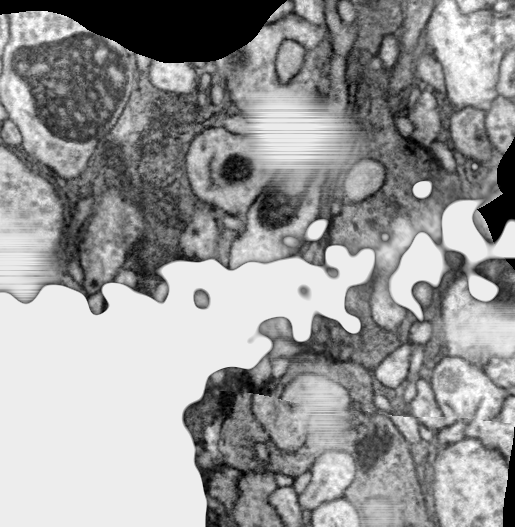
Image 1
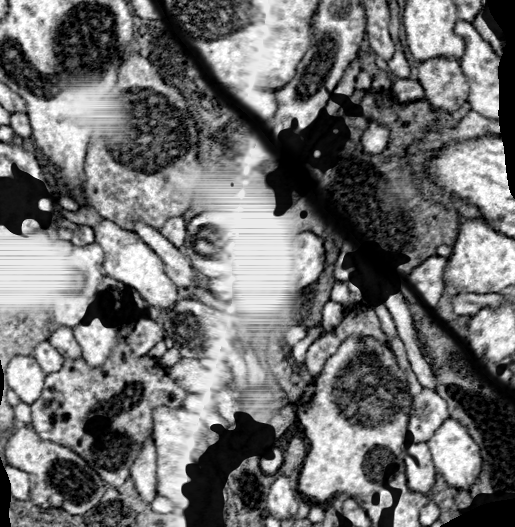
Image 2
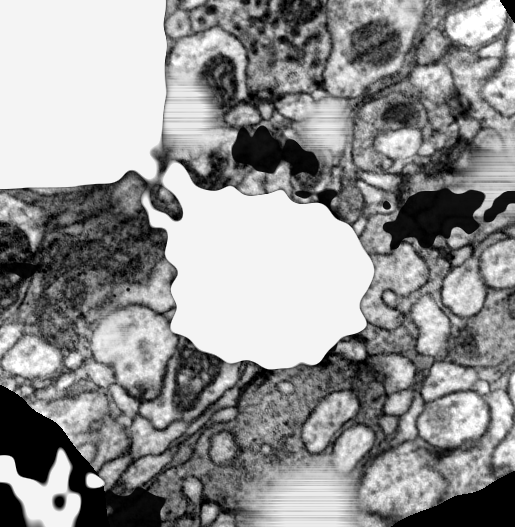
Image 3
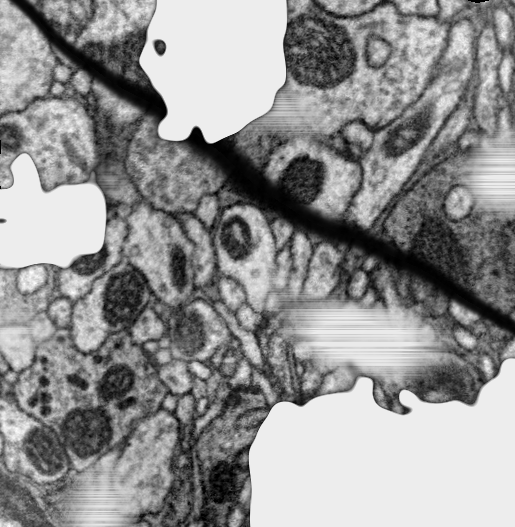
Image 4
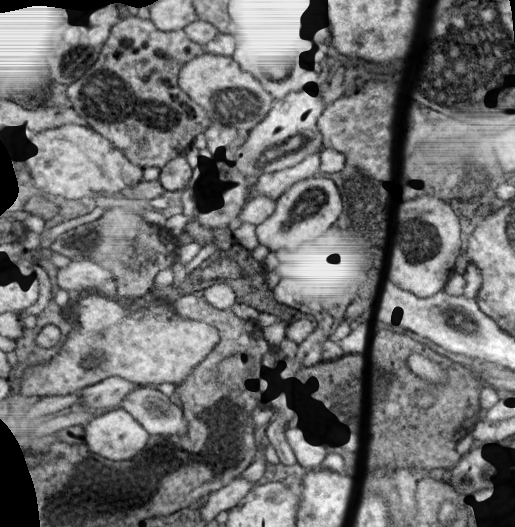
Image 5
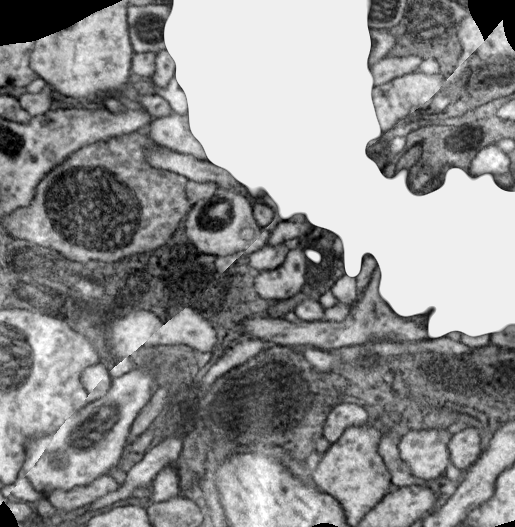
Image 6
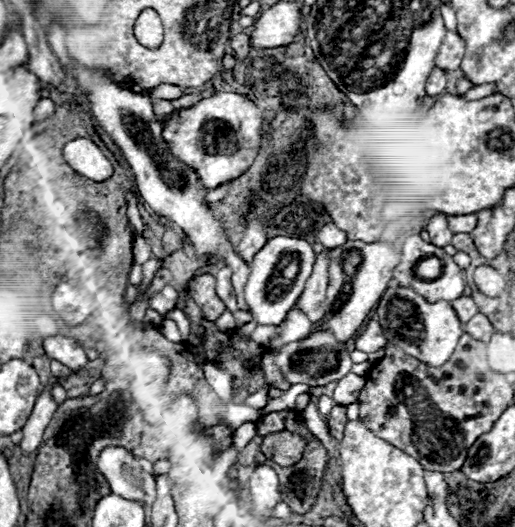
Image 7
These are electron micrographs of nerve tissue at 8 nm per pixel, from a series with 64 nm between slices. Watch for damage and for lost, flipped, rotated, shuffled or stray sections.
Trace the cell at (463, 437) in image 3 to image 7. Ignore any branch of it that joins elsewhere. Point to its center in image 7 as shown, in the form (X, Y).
(4, 403)

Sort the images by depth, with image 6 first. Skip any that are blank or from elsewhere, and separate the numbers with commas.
6, 2, 4, 5, 7, 1, 3

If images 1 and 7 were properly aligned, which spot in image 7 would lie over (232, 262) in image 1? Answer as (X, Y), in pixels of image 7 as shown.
(229, 227)

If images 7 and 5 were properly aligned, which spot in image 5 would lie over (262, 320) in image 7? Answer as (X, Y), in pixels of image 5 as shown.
(262, 242)

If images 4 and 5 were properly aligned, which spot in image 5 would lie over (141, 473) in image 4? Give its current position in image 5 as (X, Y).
(77, 159)

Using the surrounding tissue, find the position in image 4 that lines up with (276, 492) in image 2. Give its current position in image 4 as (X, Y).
(245, 489)

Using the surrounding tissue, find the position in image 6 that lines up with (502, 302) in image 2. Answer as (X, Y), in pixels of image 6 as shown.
(397, 475)

